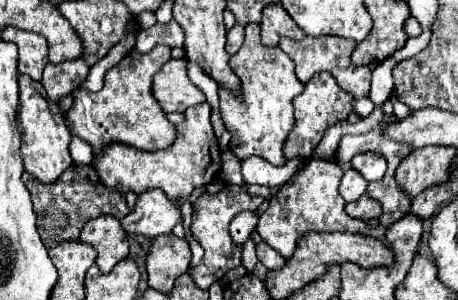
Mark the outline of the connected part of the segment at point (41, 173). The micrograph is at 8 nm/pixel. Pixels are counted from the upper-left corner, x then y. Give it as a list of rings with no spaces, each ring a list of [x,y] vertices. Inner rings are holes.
[[[22,74],[18,78],[18,84],[20,84],[18,122],[22,133],[20,156],[24,160],[24,170],[36,176],[36,180],[40,180],[42,184],[54,184],[62,176],[62,172],[74,164],[70,156],[72,136],[68,132],[68,126],[64,124],[60,106],[46,96],[44,86],[40,82]]]

